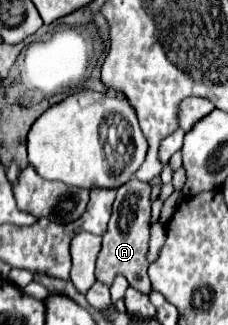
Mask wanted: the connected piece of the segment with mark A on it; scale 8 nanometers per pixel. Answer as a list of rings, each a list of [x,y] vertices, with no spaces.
[[[130,179],[128,183],[124,183],[124,187],[118,187],[118,195],[114,201],[114,209],[112,209],[112,217],[108,223],[108,229],[104,233],[104,241],[102,241],[102,249],[98,253],[96,259],[96,279],[104,285],[112,285],[116,275],[124,275],[130,283],[130,287],[138,289],[144,295],[150,295],[152,285],[148,279],[148,239],[150,239],[150,185],[142,183],[138,179]]]

